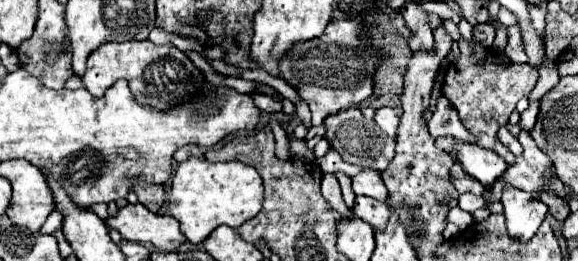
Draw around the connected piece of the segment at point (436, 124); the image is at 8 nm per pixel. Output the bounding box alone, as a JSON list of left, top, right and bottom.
[429,97,475,143]

